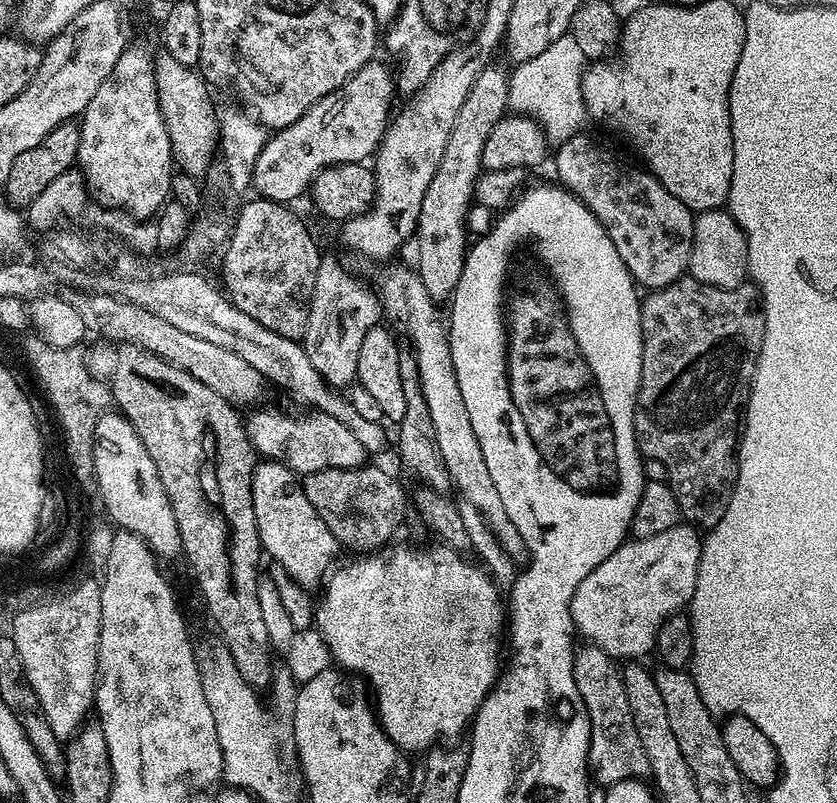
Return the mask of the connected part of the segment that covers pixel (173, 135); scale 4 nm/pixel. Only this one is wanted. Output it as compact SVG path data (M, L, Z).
M167 54L155 57L155 72L157 84L157 100L160 103L162 118L165 120L166 130L169 132L172 158L175 167L181 172L188 172L191 176L203 177L203 172L212 164L212 159L217 159L218 145L220 142L220 121L218 119L217 105L212 105L208 97L210 88L207 83L193 69L182 66L182 62L174 62Z

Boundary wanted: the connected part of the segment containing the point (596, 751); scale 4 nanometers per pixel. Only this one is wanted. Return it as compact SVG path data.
M584 646L581 652L579 649L575 653L574 682L590 722L588 767L591 779L595 783L597 780L601 786L623 780L639 780L649 775L646 750L642 750L642 738L638 738L634 714L630 714L630 702L626 702L626 690L622 686L620 673L617 661L598 647Z

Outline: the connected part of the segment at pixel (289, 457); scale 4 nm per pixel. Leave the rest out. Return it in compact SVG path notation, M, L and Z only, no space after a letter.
M288 412L254 413L246 420L249 443L264 460L276 460L297 474L365 467L365 453L358 447L350 428L324 412L304 413L305 416L291 416Z

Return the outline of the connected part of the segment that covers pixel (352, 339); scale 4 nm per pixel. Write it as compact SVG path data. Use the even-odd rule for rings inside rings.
M321 259L302 345L311 365L335 390L344 390L357 383L358 354L362 350L362 342L366 334L370 334L370 330L381 323L380 297L369 288L363 288L346 269L339 268L334 261Z

